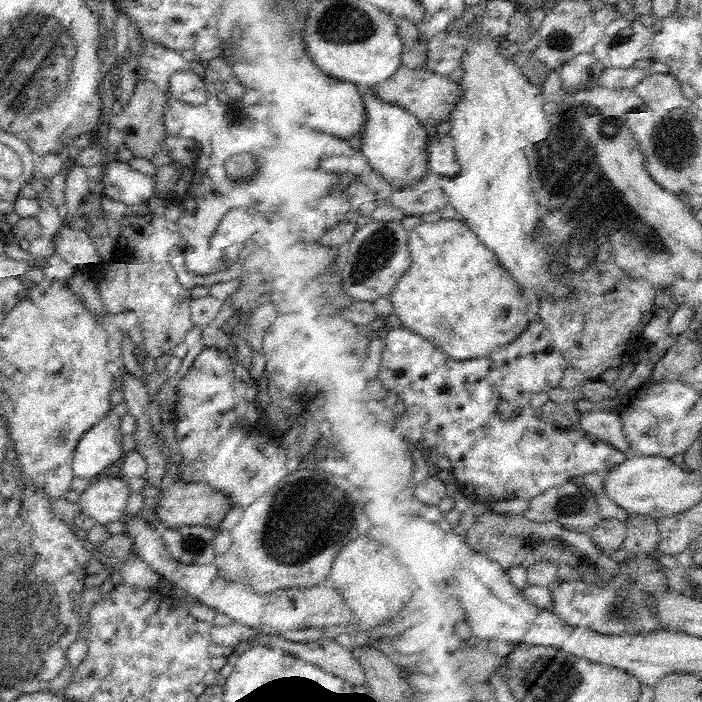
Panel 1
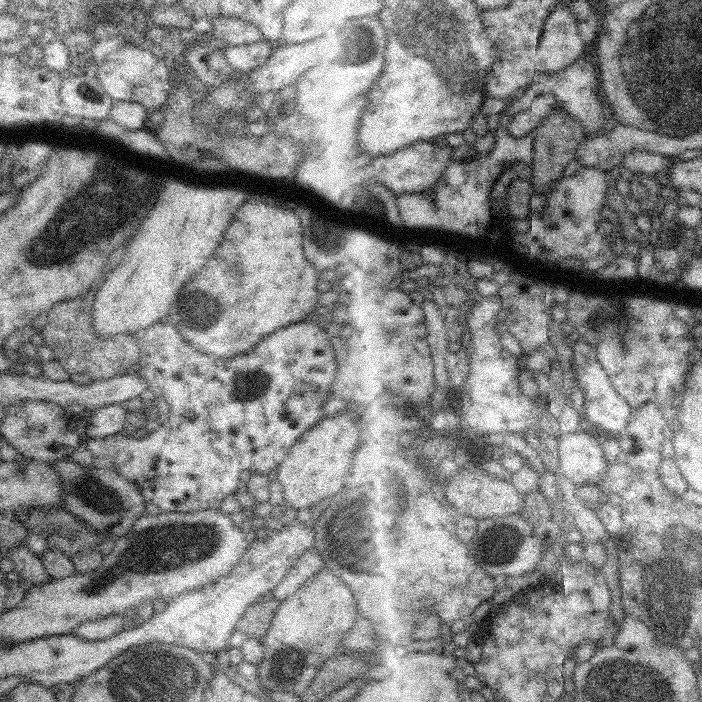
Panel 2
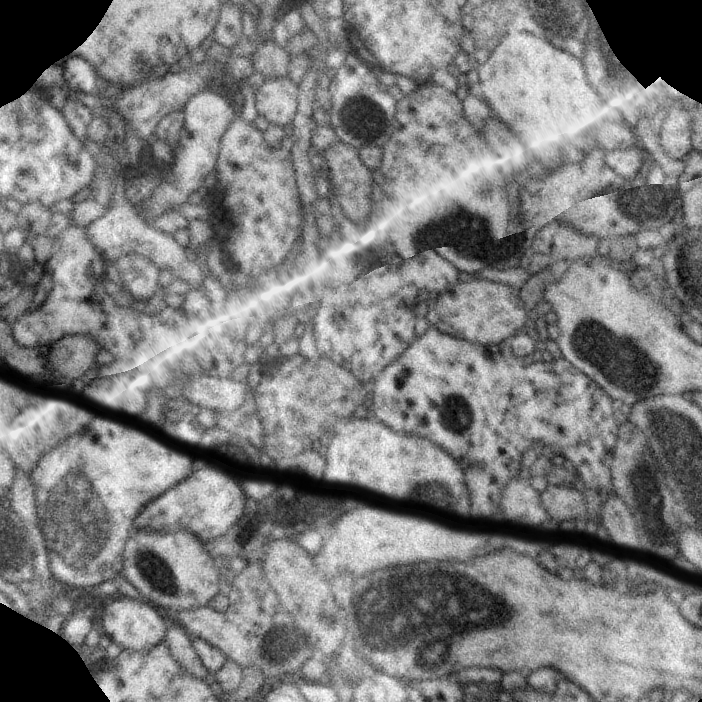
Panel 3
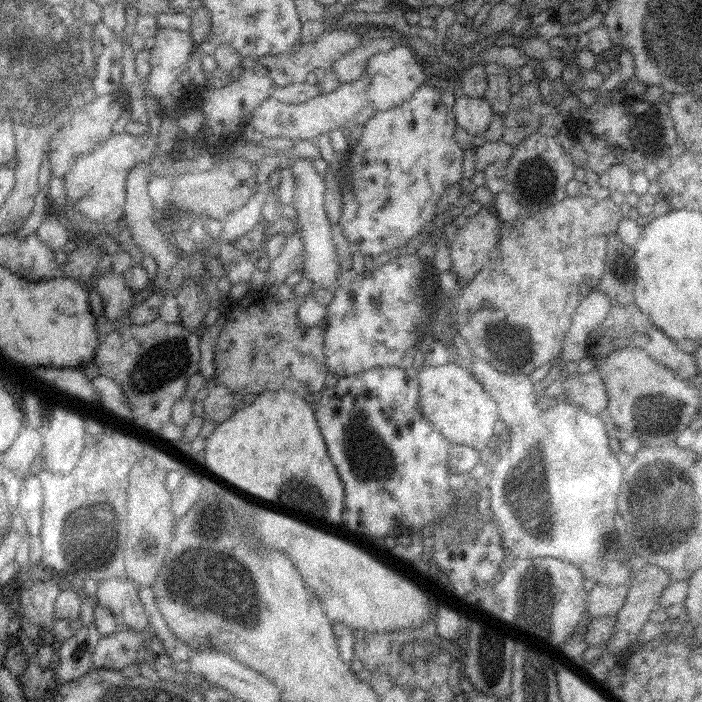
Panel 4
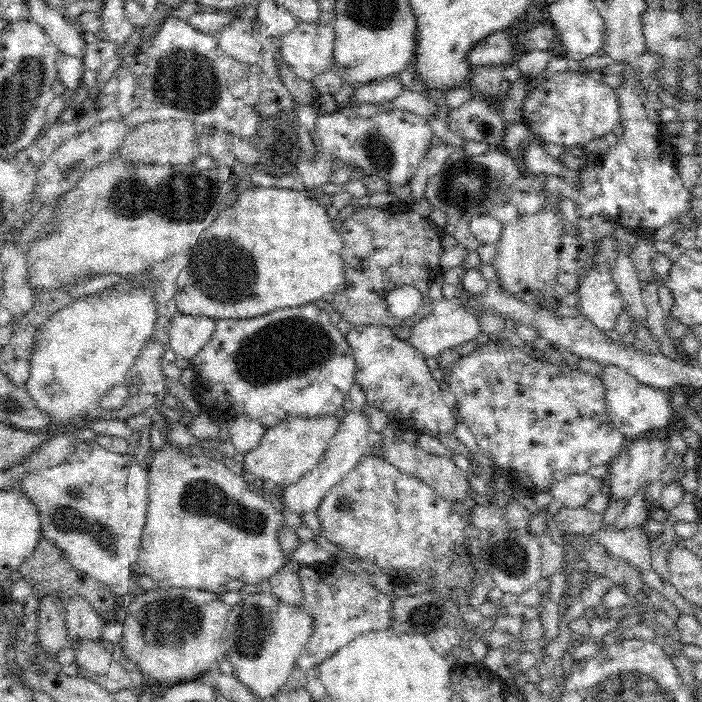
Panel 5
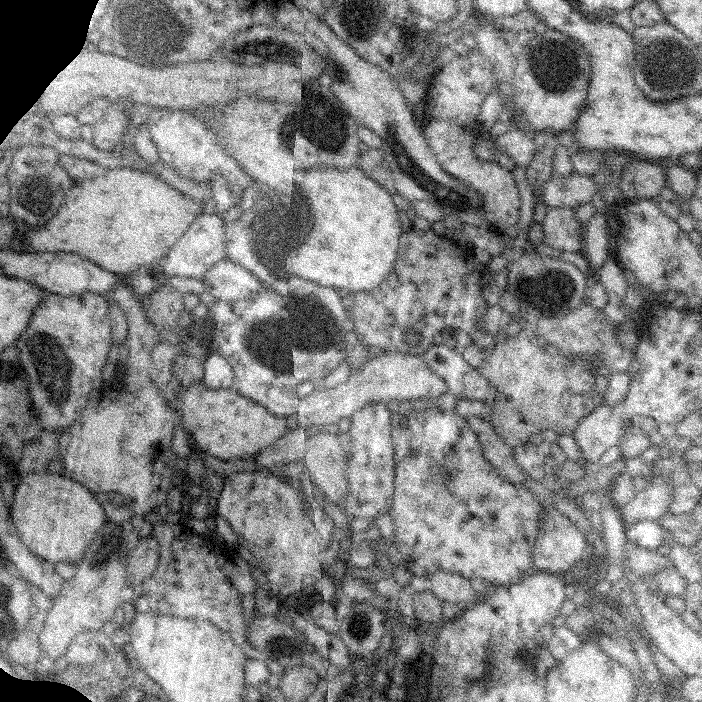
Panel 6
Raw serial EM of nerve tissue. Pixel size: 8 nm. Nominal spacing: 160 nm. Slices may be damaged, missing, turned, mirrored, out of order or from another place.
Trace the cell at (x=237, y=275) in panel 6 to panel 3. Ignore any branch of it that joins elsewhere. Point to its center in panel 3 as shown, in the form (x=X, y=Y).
(x=517, y=500)

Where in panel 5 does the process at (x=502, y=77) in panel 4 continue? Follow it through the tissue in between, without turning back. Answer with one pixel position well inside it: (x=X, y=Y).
(x=578, y=521)

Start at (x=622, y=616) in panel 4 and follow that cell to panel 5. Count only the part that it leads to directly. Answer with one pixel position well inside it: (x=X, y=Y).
(x=92, y=654)

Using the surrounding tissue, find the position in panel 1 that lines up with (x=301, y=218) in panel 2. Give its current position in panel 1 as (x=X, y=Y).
(x=397, y=229)

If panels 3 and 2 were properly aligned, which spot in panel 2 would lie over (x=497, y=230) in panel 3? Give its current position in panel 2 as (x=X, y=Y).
(x=337, y=572)

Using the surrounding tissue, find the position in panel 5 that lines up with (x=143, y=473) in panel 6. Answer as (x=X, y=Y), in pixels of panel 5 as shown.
(x=237, y=540)

